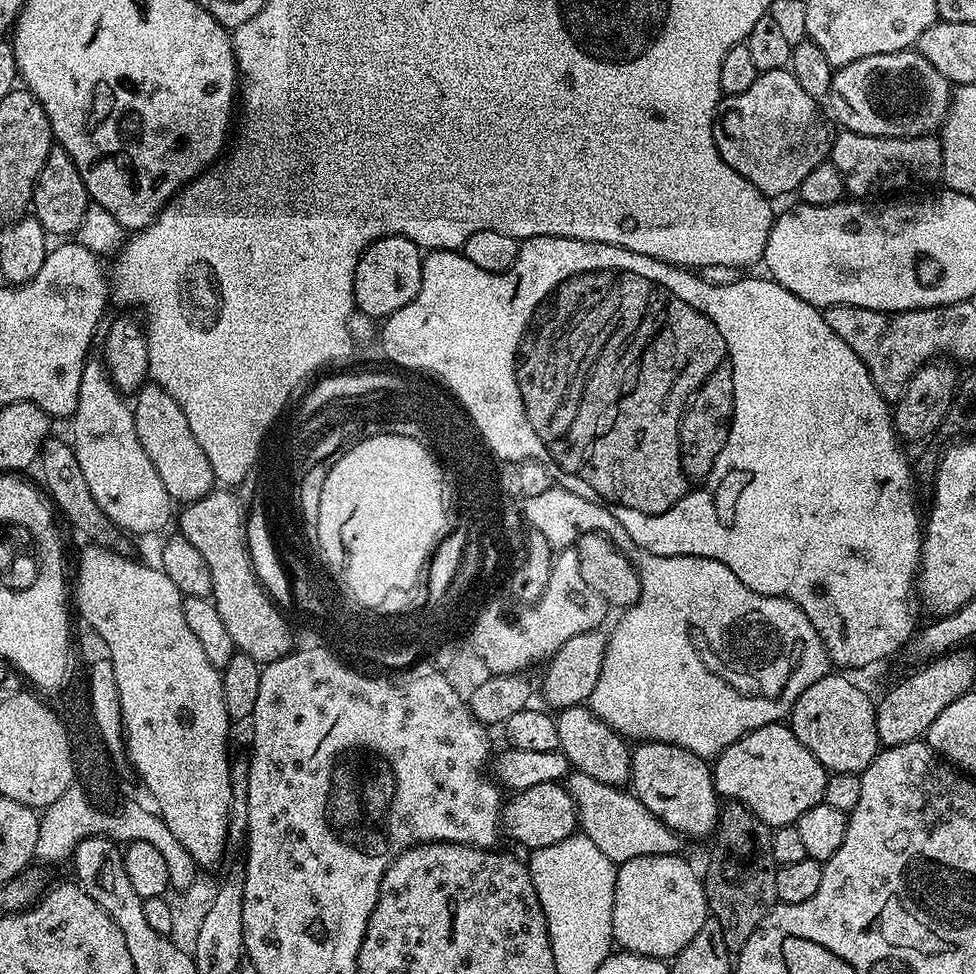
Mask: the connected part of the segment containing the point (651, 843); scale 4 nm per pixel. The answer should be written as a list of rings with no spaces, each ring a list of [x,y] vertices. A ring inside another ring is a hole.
[[[573,771],[567,777],[566,787],[576,803],[579,831],[588,836],[590,842],[594,842],[594,846],[598,846],[598,850],[602,850],[602,854],[606,854],[606,858],[610,858],[613,864],[619,866],[630,862],[630,858],[642,858],[646,854],[674,856],[681,851],[682,837],[680,833],[674,831],[670,826],[666,826],[666,822],[659,820],[650,810],[646,810],[646,806],[631,791],[606,786],[606,782],[598,782],[595,778],[590,778],[590,774],[582,774],[577,771]]]

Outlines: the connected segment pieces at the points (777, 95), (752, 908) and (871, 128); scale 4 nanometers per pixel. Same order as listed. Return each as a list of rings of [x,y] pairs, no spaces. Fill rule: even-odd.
[[[788,68],[759,73],[750,90],[724,96],[716,107],[716,120],[712,123],[712,129],[718,154],[722,154],[722,162],[738,170],[742,178],[749,180],[769,198],[784,196],[787,192],[795,193],[802,178],[806,178],[806,174],[810,174],[814,166],[825,163],[832,151],[833,129],[828,129],[828,124],[816,104],[819,104],[817,97],[806,94],[806,90],[802,90],[802,85],[798,83],[798,78],[794,78]]]
[[[728,802],[720,809],[718,827],[714,833],[716,849],[708,869],[703,869],[704,893],[708,899],[711,919],[722,926],[722,936],[726,938],[729,952],[738,954],[750,934],[766,919],[776,907],[776,869],[772,827],[762,818],[755,816],[744,804]]]
[[[905,50],[903,52],[891,52],[890,54],[874,54],[870,58],[858,58],[858,62],[850,62],[846,66],[835,69],[832,73],[832,90],[830,101],[832,100],[832,112],[840,119],[839,127],[849,132],[866,134],[867,136],[926,136],[935,133],[944,123],[945,115],[954,91],[953,85],[926,58],[922,58],[915,50]]]

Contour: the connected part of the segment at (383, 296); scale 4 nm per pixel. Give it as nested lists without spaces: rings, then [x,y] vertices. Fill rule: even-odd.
[[[383,236],[362,253],[354,270],[354,304],[364,316],[387,318],[410,303],[421,286],[421,248],[405,236]]]

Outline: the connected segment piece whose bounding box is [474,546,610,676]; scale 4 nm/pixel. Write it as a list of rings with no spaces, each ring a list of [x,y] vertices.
[[[577,547],[561,549],[553,559],[546,588],[535,602],[517,620],[495,620],[487,610],[481,611],[474,621],[474,632],[480,635],[475,651],[487,657],[490,670],[497,676],[514,676],[527,673],[531,664],[547,661],[570,638],[578,634],[597,631],[608,616],[607,600],[587,585],[580,570]]]

